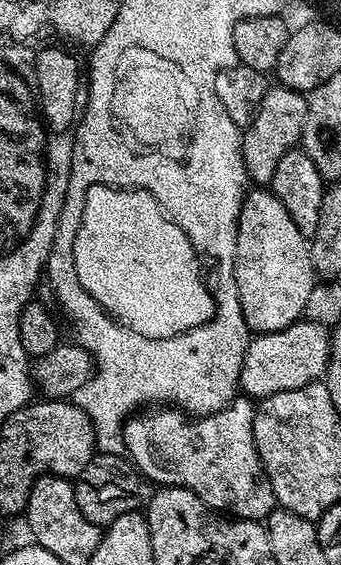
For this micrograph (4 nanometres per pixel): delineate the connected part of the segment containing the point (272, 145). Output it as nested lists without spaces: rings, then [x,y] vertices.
[[[272,85],[265,100],[261,100],[261,108],[257,108],[253,120],[243,130],[243,159],[252,183],[271,183],[281,156],[300,145],[306,123],[307,94],[291,90],[288,86]]]

